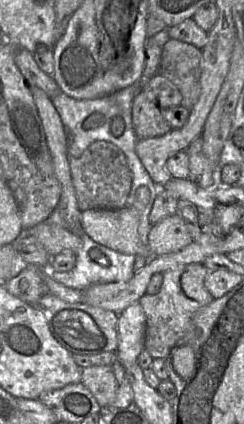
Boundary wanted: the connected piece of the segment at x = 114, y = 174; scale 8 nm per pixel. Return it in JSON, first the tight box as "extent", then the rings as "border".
{"extent":[69,141,132,211],"border":[[[95,141],[80,157],[70,157],[69,164],[80,211],[117,210],[128,205],[132,171],[125,154],[118,147],[107,141]]]}

